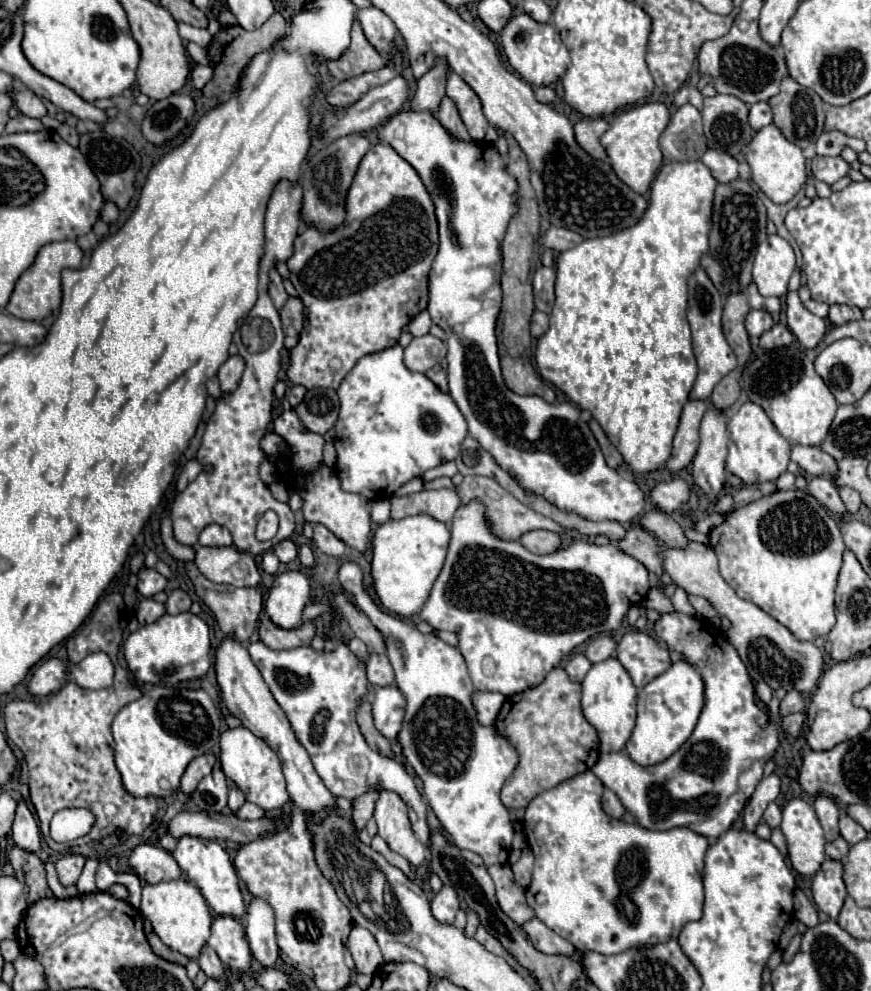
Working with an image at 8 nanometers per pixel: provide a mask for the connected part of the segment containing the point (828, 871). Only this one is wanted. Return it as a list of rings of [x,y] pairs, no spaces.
[[[825,860],[819,872],[811,878],[813,900],[819,910],[823,910],[831,920],[837,920],[843,900],[847,896],[843,884],[843,864],[837,860]]]

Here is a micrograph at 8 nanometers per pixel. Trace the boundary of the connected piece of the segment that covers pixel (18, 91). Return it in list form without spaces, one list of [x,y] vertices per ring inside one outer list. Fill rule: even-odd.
[[[15,80],[15,90],[13,90],[13,100],[15,100],[15,106],[21,114],[25,116],[31,116],[31,118],[41,118],[47,114],[47,108],[45,104],[41,102],[41,98],[31,92],[29,88],[25,88],[19,80]]]

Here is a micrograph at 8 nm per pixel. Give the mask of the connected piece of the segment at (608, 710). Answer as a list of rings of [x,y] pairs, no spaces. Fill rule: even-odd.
[[[615,657],[603,660],[599,666],[593,666],[591,672],[585,676],[583,684],[583,716],[599,734],[599,750],[603,754],[621,752],[631,736],[635,726],[635,704],[637,704],[637,689],[629,674]]]

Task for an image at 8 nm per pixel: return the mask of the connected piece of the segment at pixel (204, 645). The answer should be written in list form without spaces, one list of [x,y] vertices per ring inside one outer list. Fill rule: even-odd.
[[[183,612],[177,616],[165,614],[155,624],[143,626],[141,630],[133,632],[123,644],[125,660],[133,676],[141,682],[149,682],[155,686],[173,686],[185,680],[205,678],[211,668],[211,638],[209,626],[205,620],[191,612]]]

